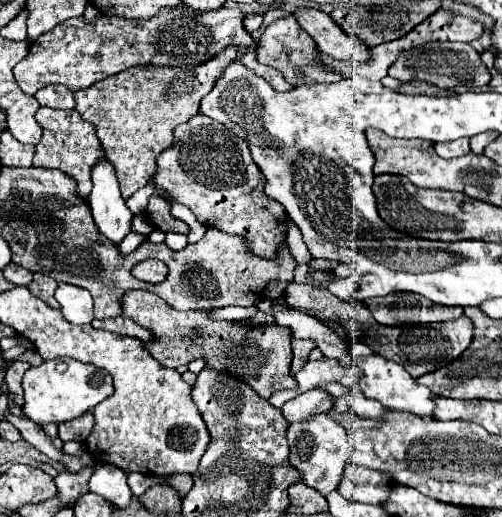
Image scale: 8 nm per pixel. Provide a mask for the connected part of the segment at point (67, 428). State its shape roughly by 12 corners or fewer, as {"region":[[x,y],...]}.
{"region":[[93,413],[59,425],[61,441],[85,443],[93,429]]}

